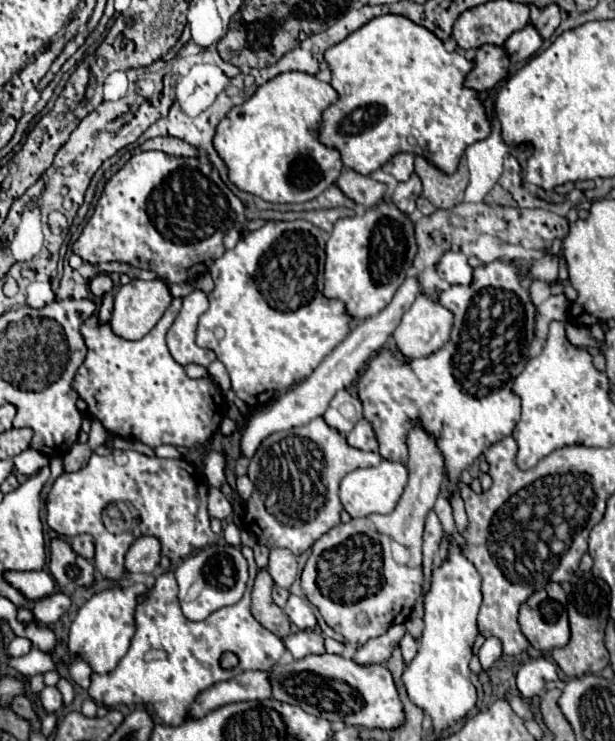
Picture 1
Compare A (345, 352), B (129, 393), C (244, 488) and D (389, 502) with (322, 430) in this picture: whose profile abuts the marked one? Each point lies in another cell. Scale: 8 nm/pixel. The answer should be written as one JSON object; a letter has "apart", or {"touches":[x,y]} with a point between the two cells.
{"A":{"touches":[284,430]},"B":"apart","C":{"touches":[253,486]},"D":{"touches":[347,474]}}

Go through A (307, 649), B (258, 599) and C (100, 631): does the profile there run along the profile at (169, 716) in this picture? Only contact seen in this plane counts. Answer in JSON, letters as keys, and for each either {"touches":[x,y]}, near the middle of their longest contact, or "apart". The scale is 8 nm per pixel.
{"A":{"touches":[285,646]},"B":{"touches":[253,615]},"C":{"touches":[130,640]}}

